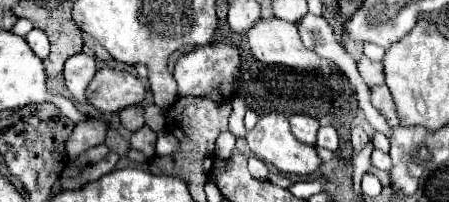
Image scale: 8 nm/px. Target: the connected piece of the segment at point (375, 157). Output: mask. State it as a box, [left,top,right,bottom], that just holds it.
[371,148,393,172]

